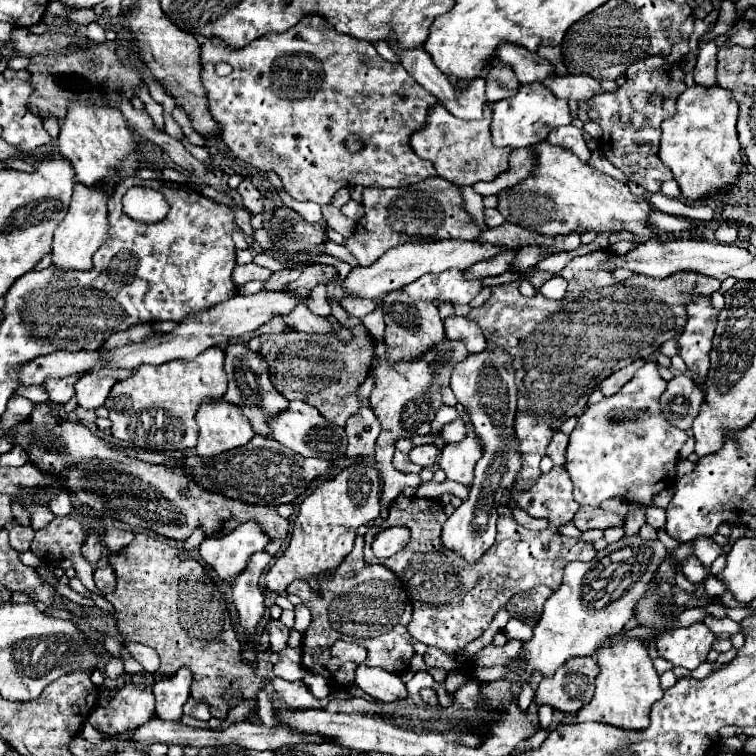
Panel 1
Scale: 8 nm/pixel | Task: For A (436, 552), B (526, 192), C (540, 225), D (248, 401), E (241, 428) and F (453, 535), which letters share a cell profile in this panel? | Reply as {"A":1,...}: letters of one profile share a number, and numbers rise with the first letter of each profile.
{"A":1,"B":2,"C":2,"D":3,"E":4,"F":5}

